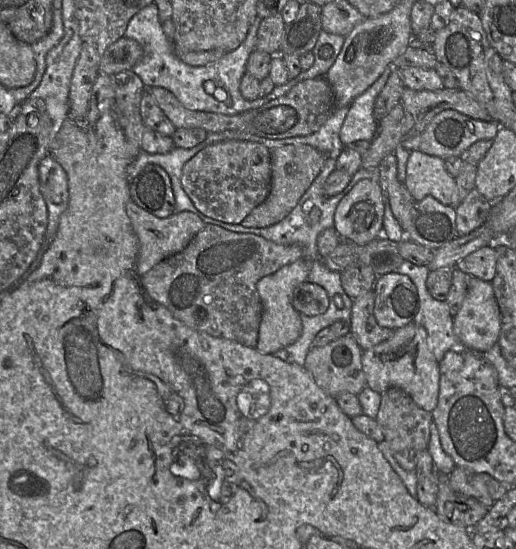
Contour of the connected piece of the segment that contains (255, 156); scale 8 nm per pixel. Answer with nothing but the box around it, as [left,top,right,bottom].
[181,140,271,224]

